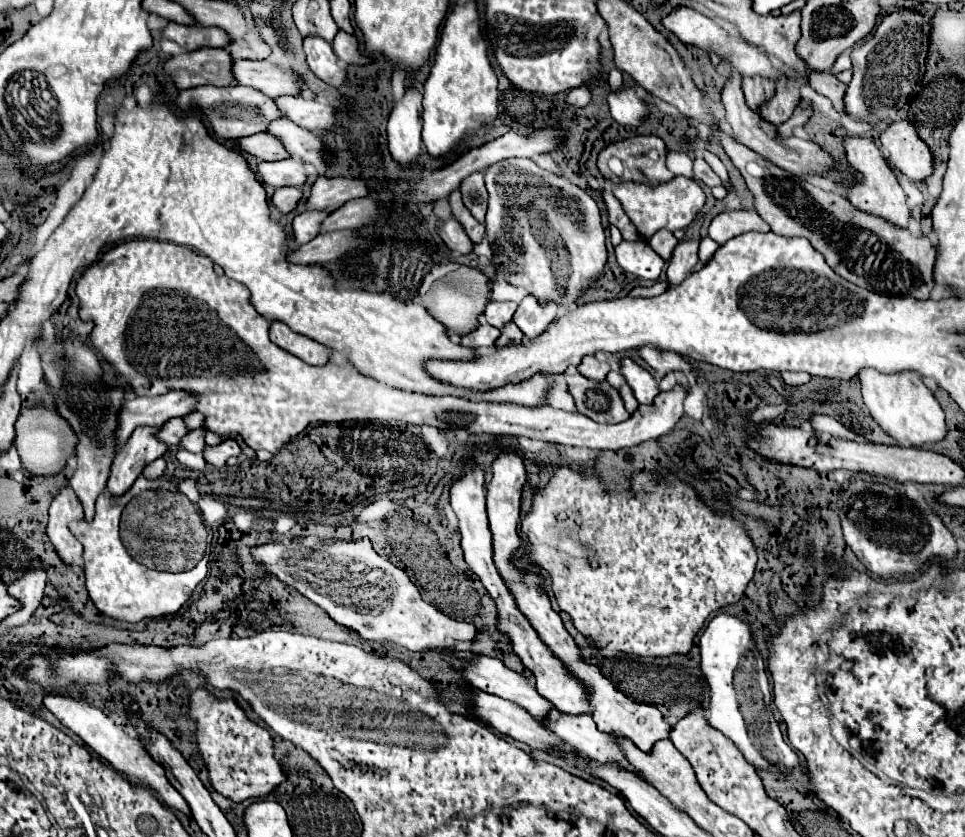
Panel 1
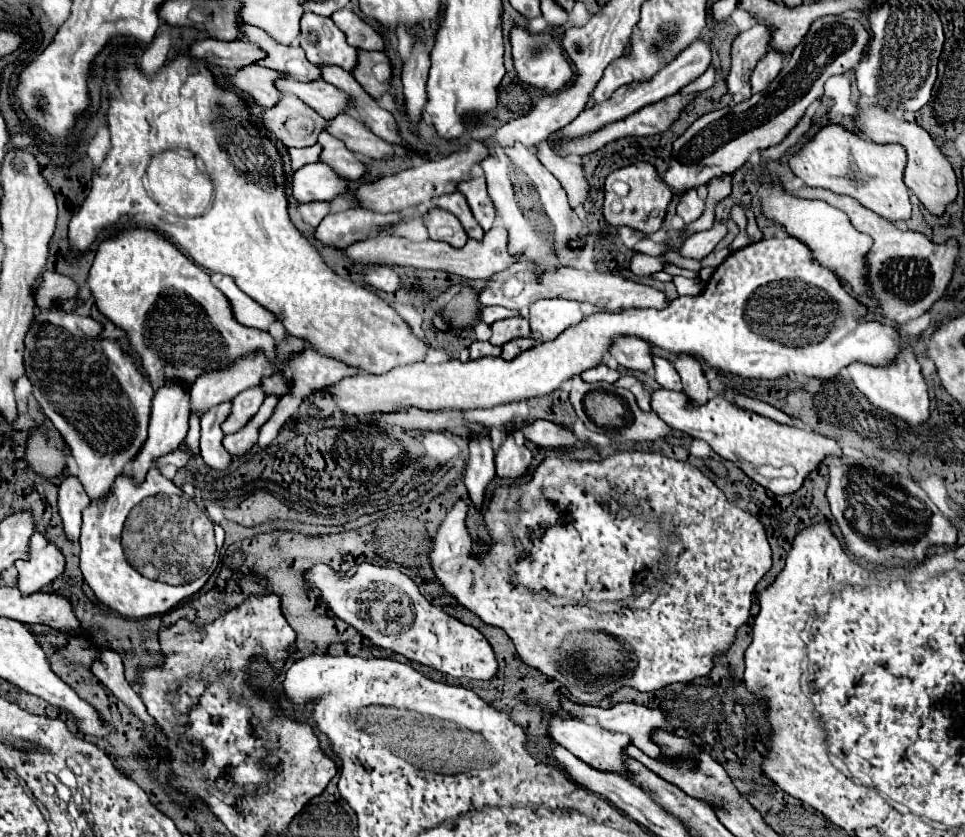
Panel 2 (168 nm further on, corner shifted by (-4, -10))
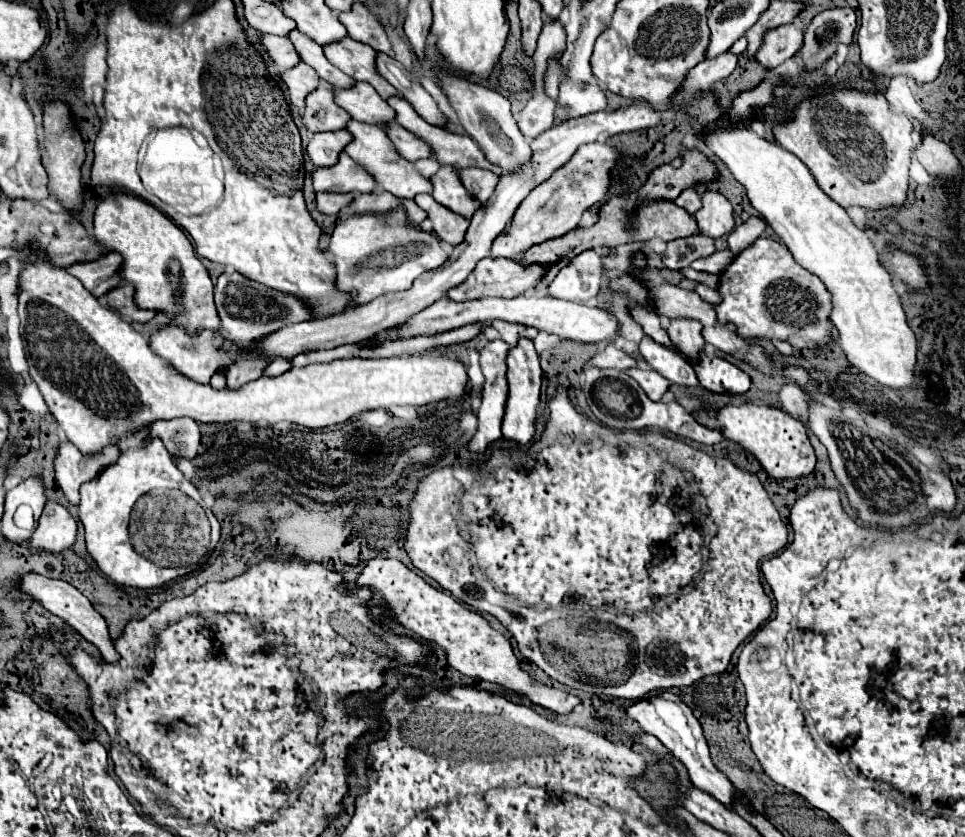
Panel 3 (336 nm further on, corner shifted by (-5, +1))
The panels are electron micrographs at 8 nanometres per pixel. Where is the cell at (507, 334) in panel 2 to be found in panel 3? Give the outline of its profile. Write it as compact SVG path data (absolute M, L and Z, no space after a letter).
M494 320L492 326L500 332L500 338L504 342L508 342L510 346L516 346L520 338L530 338L534 340L538 330L536 328L528 328L524 324L510 324L510 322L504 322L504 320Z

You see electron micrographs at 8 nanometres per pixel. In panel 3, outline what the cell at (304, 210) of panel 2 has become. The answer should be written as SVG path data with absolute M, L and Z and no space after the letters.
M320 192L316 194L316 202L318 202L318 210L322 214L338 214L344 206L348 206L352 202L354 194L334 194L334 192Z

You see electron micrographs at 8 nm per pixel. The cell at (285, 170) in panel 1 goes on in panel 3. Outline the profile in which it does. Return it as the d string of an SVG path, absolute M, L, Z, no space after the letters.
M342 152L338 164L316 168L312 184L316 192L372 192L376 188L376 180L346 152Z

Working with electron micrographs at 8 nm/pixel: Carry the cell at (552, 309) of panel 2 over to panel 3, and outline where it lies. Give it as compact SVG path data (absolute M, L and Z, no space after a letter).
M588 250L570 258L570 264L564 266L548 286L548 292L550 296L562 300L586 302L598 294L602 276L604 276L602 256L594 250Z

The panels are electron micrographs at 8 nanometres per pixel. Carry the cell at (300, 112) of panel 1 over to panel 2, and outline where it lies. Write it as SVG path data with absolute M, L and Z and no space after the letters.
M345 113L329 119L323 131L337 137L339 141L345 141L345 147L349 147L353 153L361 153L371 159L381 159L383 155L395 153L387 141L379 139L359 119L353 119Z

